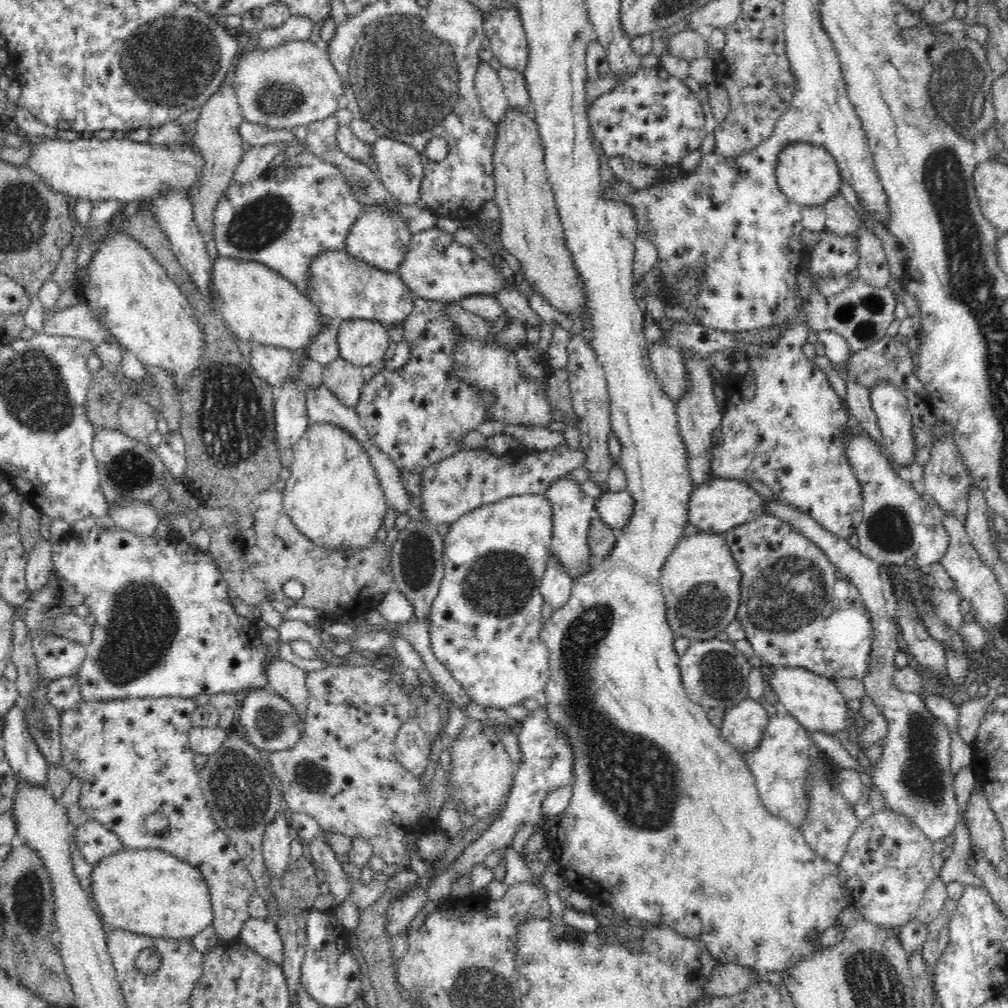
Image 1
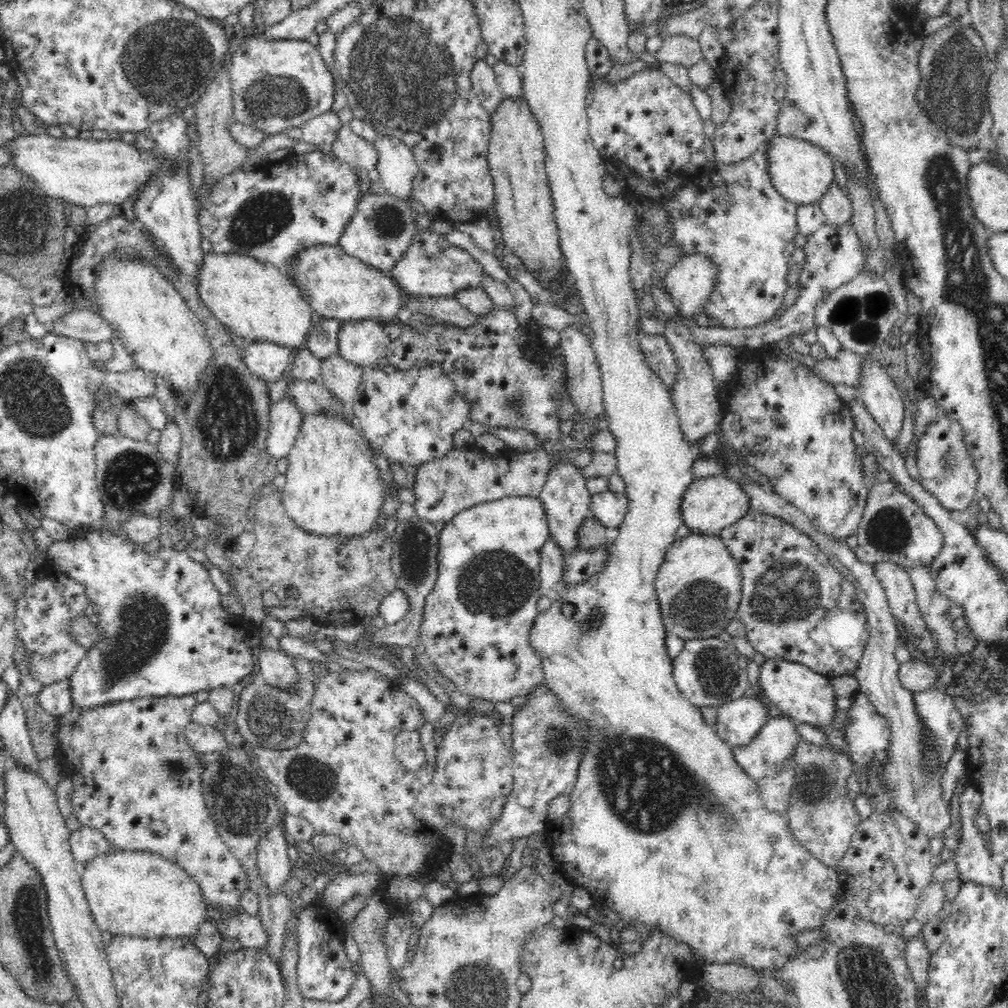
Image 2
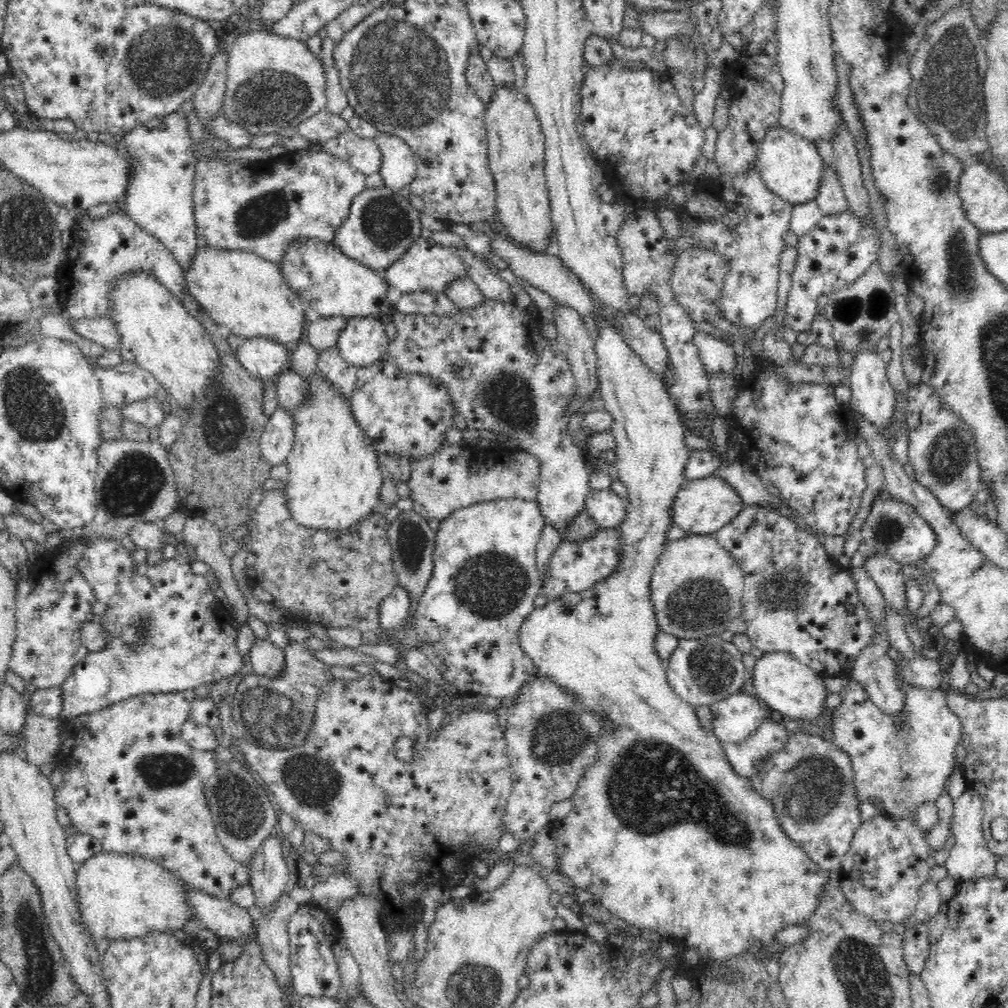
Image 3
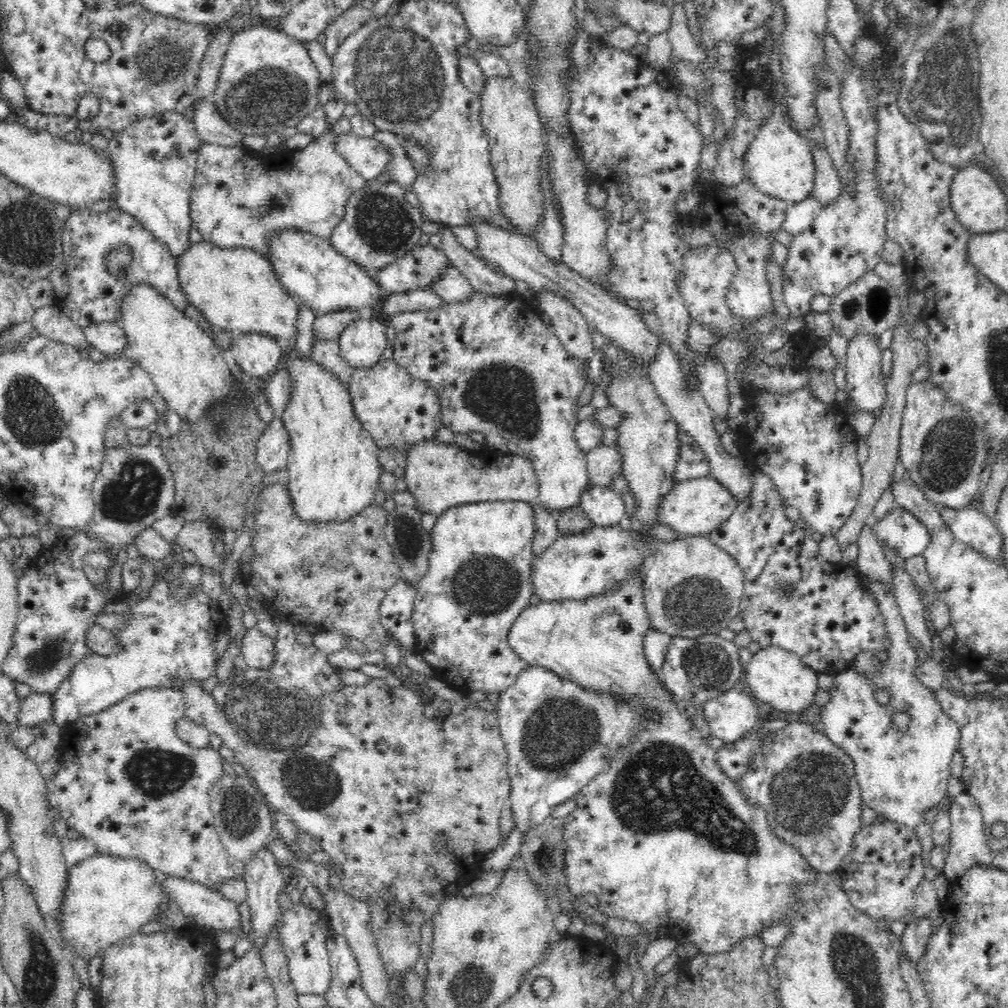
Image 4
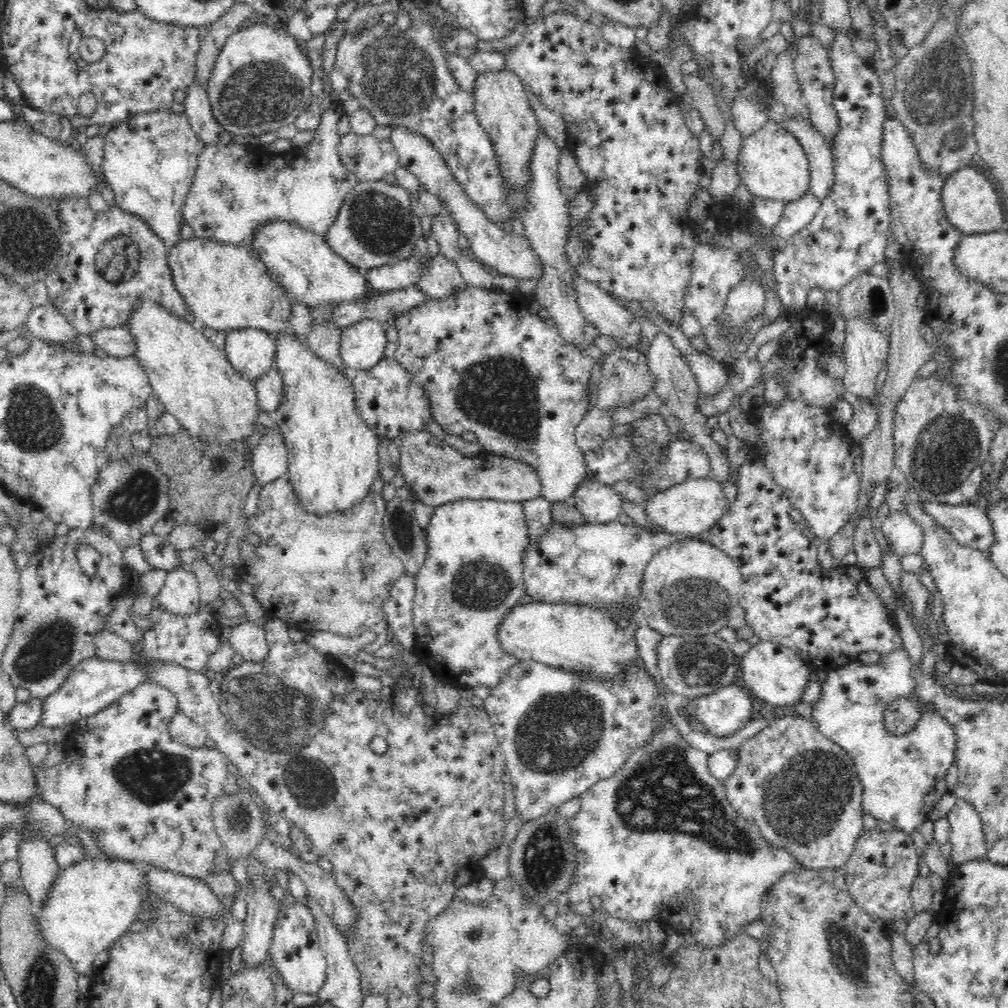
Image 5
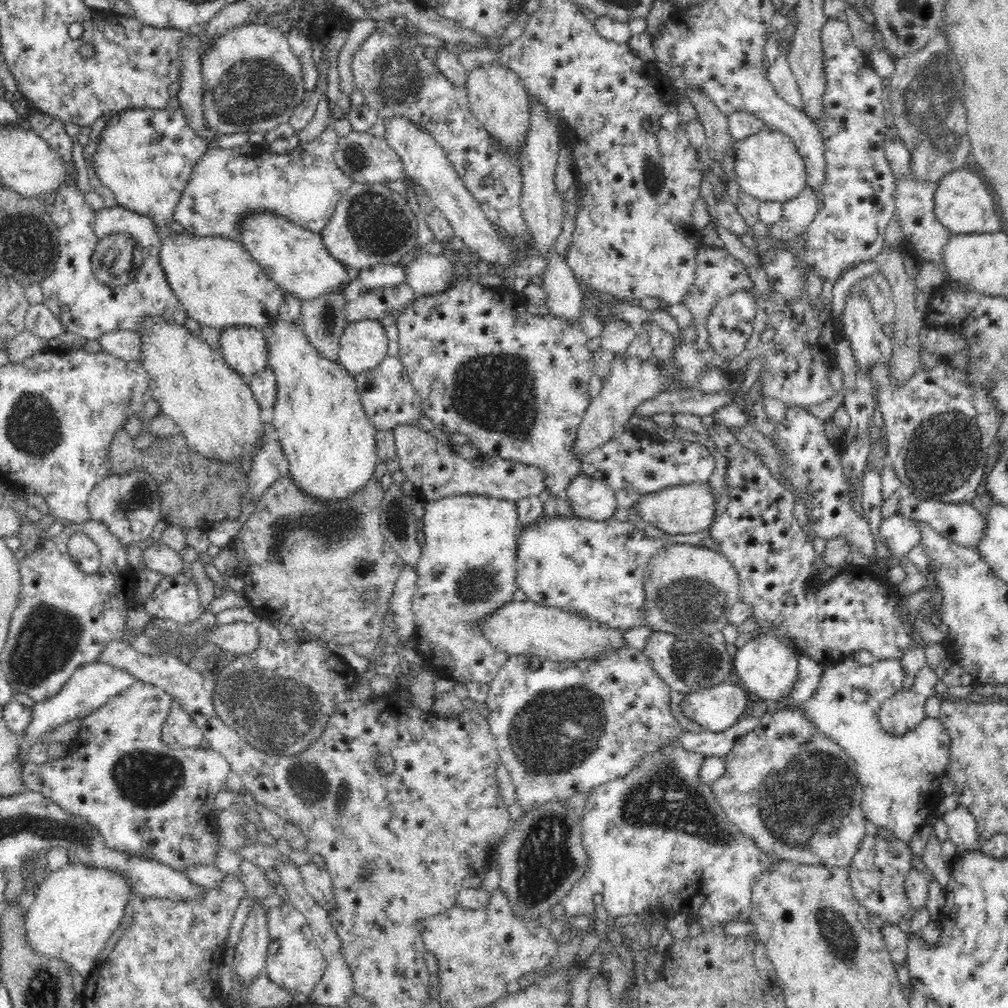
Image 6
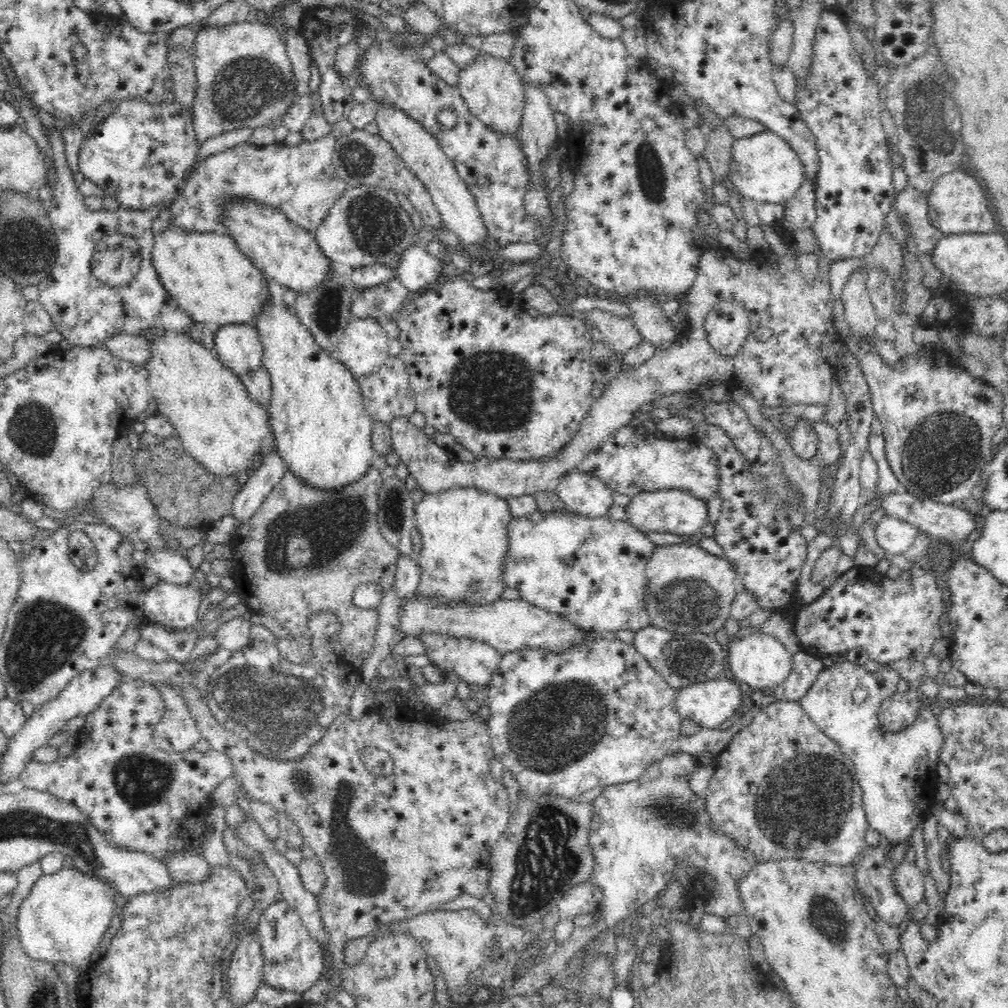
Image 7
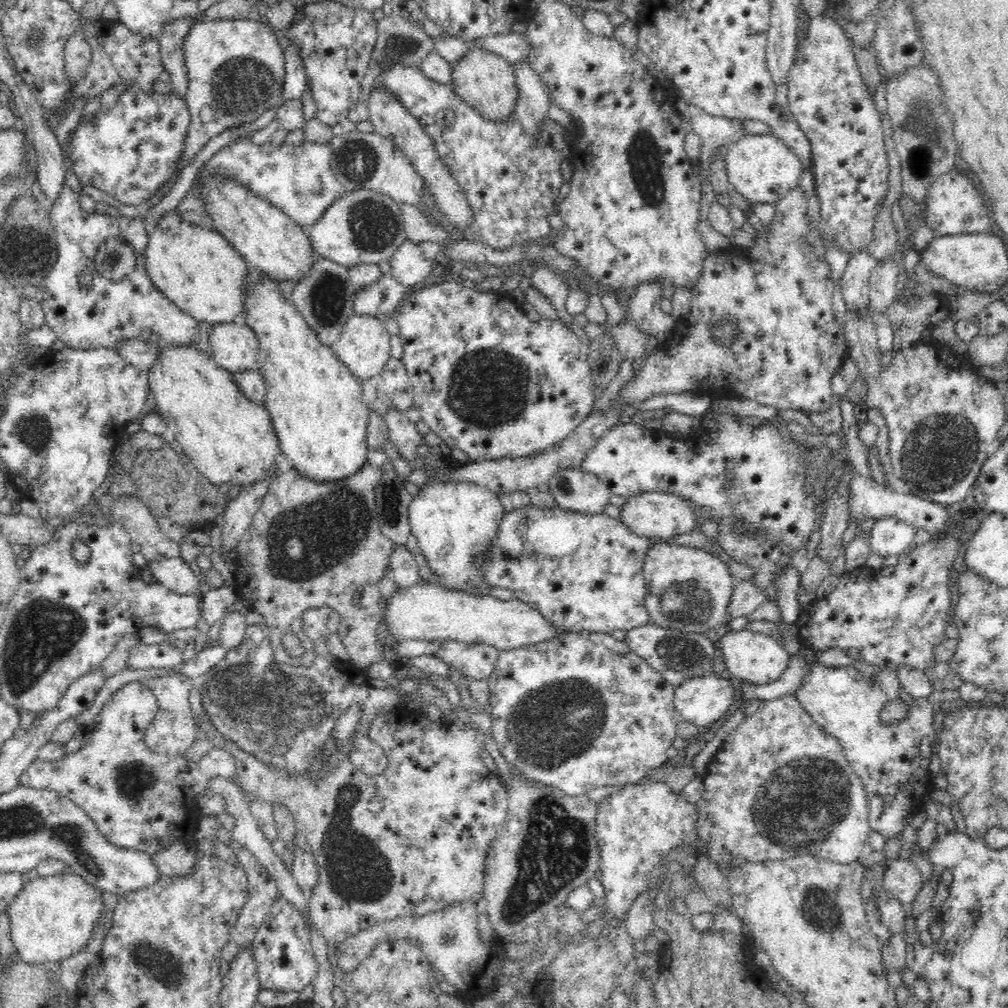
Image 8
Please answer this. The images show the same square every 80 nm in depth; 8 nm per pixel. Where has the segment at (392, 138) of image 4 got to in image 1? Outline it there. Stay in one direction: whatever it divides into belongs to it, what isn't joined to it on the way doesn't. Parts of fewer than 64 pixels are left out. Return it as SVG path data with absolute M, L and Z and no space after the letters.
M379 137L372 148L380 182L398 201L416 204L425 177L419 152L405 142L384 137Z

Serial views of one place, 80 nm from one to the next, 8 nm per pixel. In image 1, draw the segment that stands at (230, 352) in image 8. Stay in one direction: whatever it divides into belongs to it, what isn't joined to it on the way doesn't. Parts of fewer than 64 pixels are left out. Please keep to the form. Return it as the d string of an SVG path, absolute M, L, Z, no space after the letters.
M259 345L251 350L250 364L269 385L283 384L291 374L296 354L282 347Z

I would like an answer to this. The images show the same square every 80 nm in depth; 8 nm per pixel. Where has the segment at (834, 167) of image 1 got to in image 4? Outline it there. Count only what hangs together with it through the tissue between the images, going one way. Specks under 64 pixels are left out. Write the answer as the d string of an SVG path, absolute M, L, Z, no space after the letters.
M778 101L773 114L755 134L754 140L750 141L743 158L743 167L745 178L760 192L787 203L795 203L812 195L815 160L807 137L787 122L786 112L787 104Z

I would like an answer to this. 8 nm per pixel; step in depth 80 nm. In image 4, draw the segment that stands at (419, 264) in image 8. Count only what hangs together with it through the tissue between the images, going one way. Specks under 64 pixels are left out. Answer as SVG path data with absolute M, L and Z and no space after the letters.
M452 265L447 266L430 289L446 303L468 300L476 292L464 275Z

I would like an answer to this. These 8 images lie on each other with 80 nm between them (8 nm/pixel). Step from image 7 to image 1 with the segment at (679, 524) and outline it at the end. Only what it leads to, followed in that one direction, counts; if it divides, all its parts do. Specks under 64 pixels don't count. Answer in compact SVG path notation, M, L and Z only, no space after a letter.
M715 476L692 490L688 513L689 523L699 532L722 535L732 528L766 515L766 504L765 499L745 482Z

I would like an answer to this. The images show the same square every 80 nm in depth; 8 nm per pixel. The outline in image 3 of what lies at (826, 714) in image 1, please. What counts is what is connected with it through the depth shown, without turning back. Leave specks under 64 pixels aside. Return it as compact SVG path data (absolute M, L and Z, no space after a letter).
M770 651L756 661L752 671L752 682L756 698L764 700L766 706L778 710L783 716L804 719L808 725L827 708L824 676L796 660L790 653Z

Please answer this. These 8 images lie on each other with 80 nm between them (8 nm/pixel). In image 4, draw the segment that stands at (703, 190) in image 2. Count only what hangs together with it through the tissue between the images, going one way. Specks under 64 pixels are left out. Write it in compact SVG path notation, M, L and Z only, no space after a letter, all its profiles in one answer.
M747 178L732 188L723 188L715 183L704 187L706 199L696 208L694 215L684 218L684 221L708 227L715 237L716 246L734 255L738 272L726 292L728 308L735 318L757 322L764 314L775 312L770 285L766 279L766 258L772 256L773 242L776 242L770 232L780 230L789 203L760 192Z

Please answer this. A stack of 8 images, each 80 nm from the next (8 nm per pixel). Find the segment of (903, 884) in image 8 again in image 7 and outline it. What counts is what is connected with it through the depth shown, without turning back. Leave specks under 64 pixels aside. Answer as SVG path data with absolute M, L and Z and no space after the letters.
M904 860L896 867L893 885L910 908L925 898L925 878L915 862Z

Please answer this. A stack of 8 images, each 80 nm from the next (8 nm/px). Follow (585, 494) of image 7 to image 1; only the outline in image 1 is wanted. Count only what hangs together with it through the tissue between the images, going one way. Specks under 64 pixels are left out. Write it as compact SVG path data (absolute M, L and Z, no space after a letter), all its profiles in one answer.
M626 490L616 493L607 492L595 500L600 519L611 528L620 532L630 522L634 512L635 500Z

